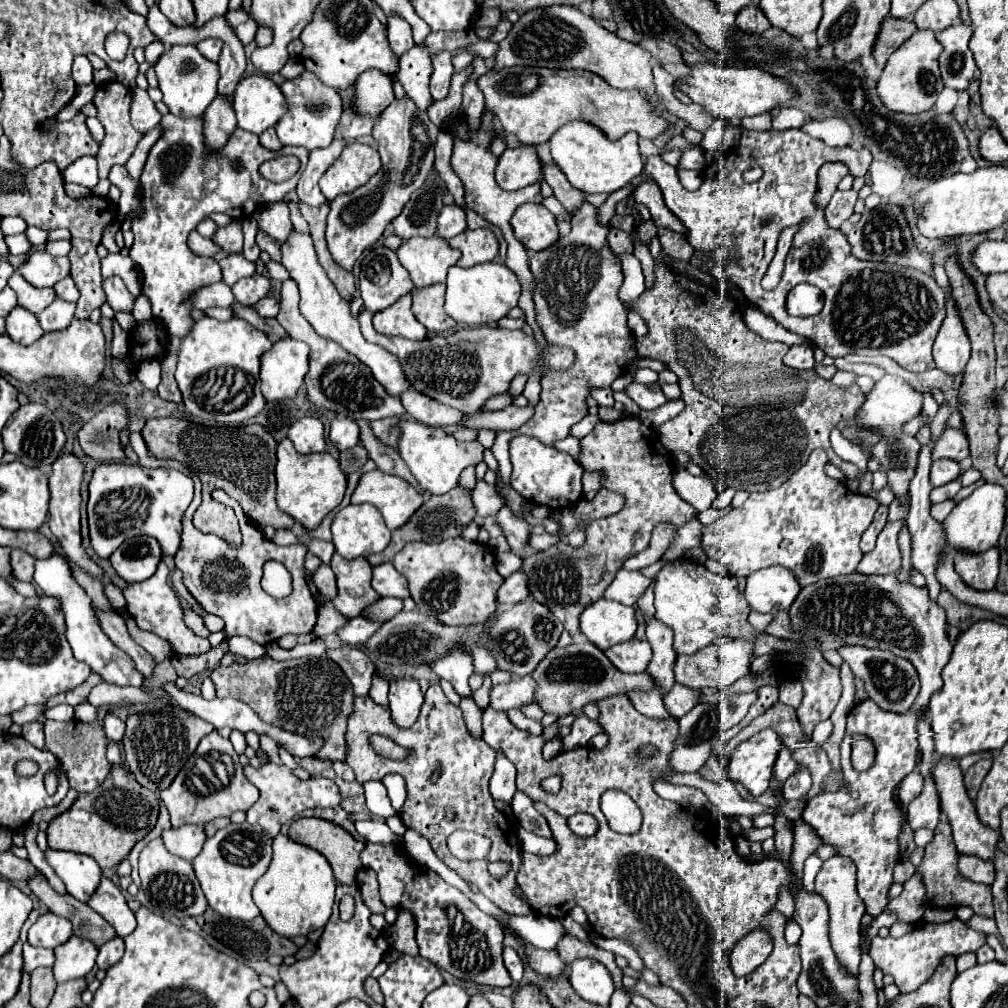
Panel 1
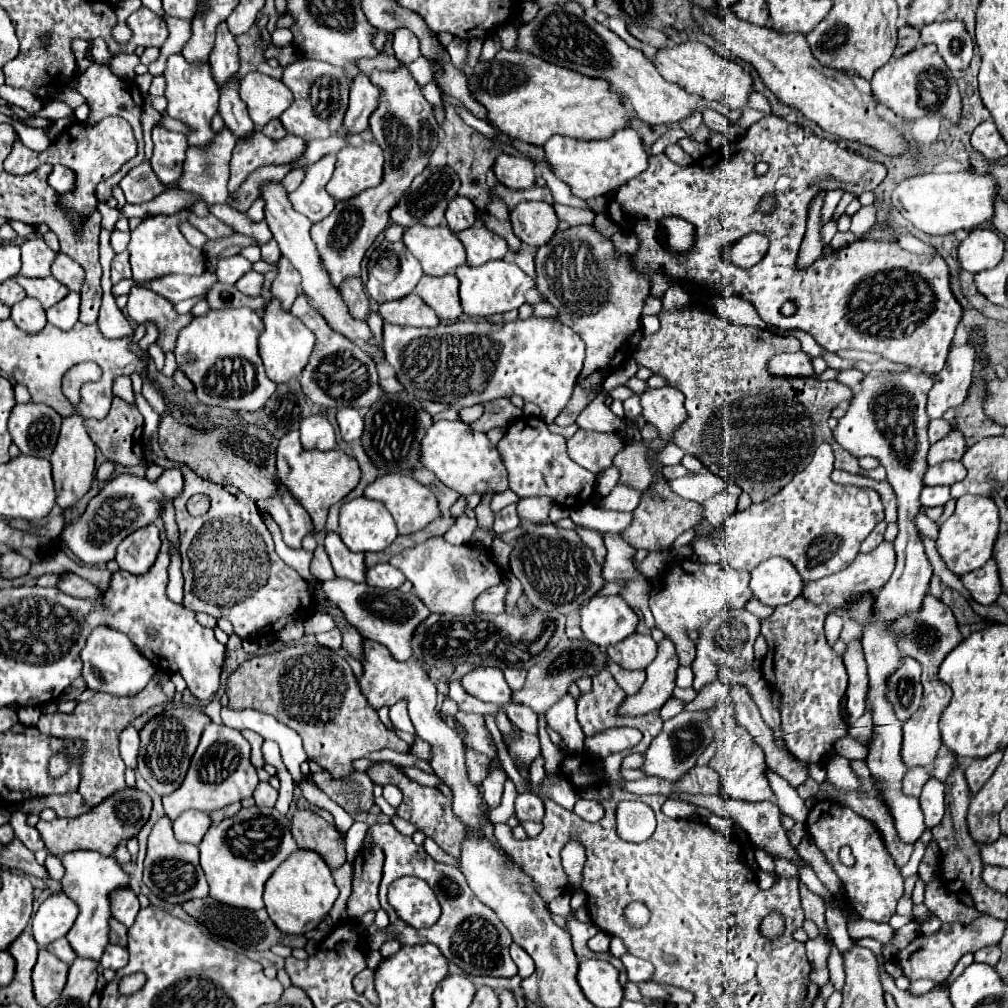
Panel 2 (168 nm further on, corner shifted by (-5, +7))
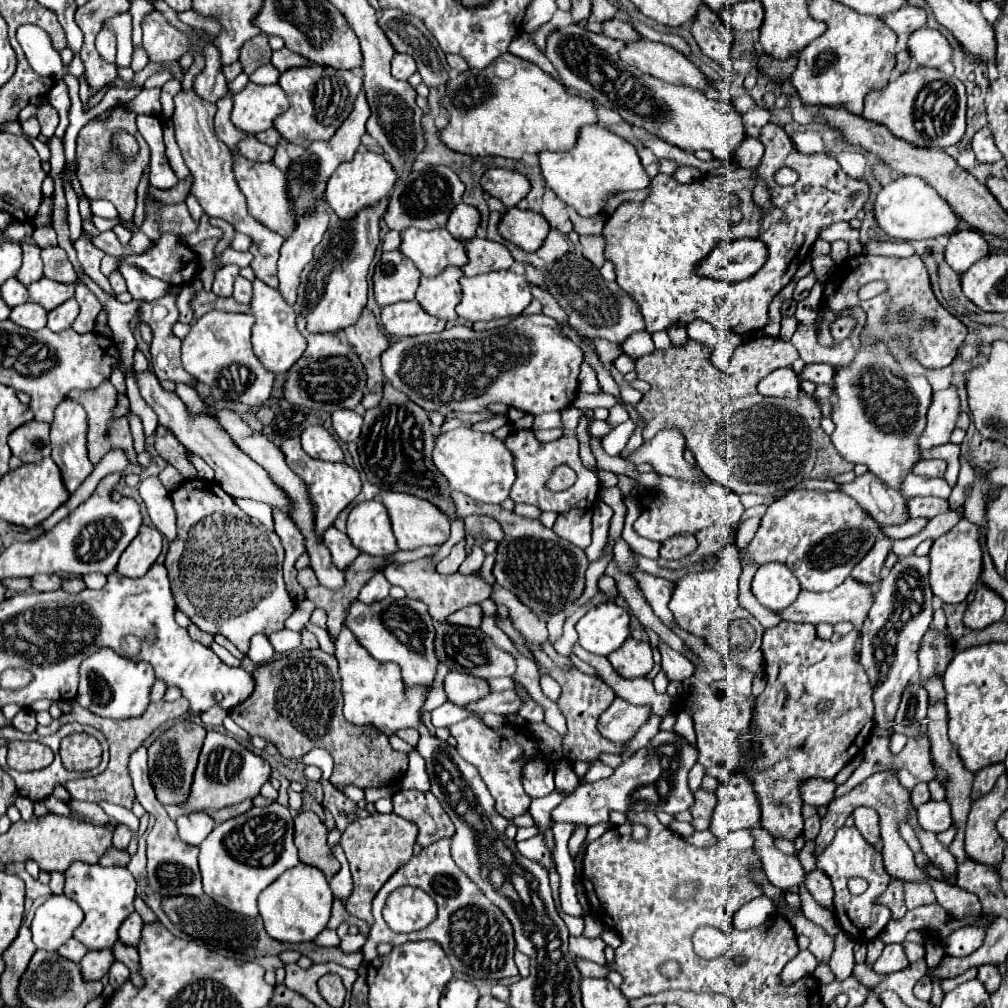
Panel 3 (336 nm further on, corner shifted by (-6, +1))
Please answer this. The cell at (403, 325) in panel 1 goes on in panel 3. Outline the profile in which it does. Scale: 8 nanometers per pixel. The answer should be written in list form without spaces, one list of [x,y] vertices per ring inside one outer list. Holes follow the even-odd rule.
[[[399,301],[381,309],[381,323],[393,337],[411,337],[421,333],[439,333],[445,321],[429,315],[417,301]]]

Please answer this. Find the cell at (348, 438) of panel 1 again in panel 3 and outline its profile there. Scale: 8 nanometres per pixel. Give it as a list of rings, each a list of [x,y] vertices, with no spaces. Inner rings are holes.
[[[341,409],[333,413],[333,429],[345,443],[351,443],[359,437],[361,425],[363,425],[363,417],[355,411]]]

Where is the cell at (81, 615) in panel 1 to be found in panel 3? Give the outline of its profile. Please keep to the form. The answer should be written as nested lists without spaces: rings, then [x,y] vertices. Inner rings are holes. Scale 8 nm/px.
[[[101,647],[101,651],[87,657],[79,667],[77,703],[109,719],[139,717],[149,705],[149,691],[153,683],[155,683],[155,673],[153,667],[149,667],[149,663],[125,659],[117,655],[113,649]]]

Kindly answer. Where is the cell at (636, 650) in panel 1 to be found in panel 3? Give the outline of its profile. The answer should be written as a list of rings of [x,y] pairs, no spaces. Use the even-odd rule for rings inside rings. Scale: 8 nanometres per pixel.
[[[627,639],[617,651],[613,651],[607,657],[613,665],[613,669],[623,675],[625,679],[645,677],[653,669],[653,655],[651,645],[645,641]]]

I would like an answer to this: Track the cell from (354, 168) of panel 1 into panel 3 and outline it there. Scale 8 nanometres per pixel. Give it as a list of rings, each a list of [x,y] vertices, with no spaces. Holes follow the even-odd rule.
[[[357,151],[353,161],[341,163],[337,167],[337,171],[331,175],[327,189],[325,189],[325,197],[327,197],[327,203],[331,205],[331,209],[341,219],[353,219],[359,209],[363,209],[367,205],[375,205],[379,199],[387,197],[395,179],[397,179],[397,175],[395,175],[391,163],[381,153]]]

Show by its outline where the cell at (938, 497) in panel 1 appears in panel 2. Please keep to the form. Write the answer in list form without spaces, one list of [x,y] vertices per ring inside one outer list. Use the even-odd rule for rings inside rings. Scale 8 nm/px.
[[[924,487],[920,493],[920,505],[922,509],[928,507],[942,507],[950,499],[950,489],[948,487]]]

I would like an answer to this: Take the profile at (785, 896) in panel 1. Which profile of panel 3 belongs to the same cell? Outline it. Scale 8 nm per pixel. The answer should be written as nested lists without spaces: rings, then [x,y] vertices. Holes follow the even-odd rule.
[[[819,963],[813,973],[813,977],[817,979],[819,984],[827,984],[835,980],[835,976],[827,963]]]

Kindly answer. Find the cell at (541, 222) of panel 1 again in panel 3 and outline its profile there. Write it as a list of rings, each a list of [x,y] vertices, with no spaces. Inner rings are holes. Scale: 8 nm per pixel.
[[[519,207],[509,209],[499,223],[499,233],[525,251],[537,251],[543,245],[549,231],[551,225],[541,213],[531,209],[523,211]]]

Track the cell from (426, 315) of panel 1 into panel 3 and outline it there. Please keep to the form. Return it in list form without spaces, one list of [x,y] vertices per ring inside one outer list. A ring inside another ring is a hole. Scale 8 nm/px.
[[[447,267],[437,277],[423,277],[415,299],[429,315],[445,321],[455,321],[455,307],[461,301],[461,275],[463,271],[459,267]]]

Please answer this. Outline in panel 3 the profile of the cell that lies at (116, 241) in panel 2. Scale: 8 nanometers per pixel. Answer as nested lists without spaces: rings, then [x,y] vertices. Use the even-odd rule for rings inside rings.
[[[106,254],[101,261],[101,272],[106,277],[109,277],[111,273],[113,273],[116,270],[117,266],[120,264],[122,260],[122,258],[116,258]]]

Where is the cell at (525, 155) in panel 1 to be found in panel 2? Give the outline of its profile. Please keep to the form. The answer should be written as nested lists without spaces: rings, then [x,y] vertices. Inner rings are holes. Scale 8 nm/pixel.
[[[500,155],[494,163],[494,175],[508,189],[530,189],[534,185],[534,163],[528,157]]]

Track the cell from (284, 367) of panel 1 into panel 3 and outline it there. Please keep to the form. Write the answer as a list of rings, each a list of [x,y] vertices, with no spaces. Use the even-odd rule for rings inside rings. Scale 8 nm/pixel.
[[[259,279],[253,281],[251,313],[255,315],[255,325],[253,325],[253,337],[251,339],[253,339],[253,351],[255,351],[257,359],[273,375],[279,375],[279,373],[285,375],[305,351],[305,337],[297,331],[297,323],[295,323],[297,313],[293,311],[291,305],[285,303],[285,299],[281,297],[281,293],[277,289],[269,287],[267,283],[263,283]]]

